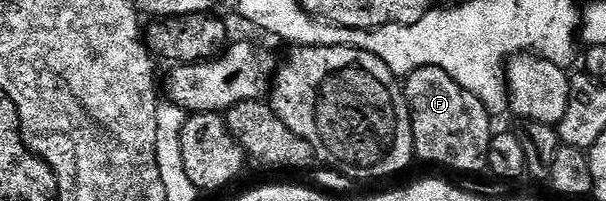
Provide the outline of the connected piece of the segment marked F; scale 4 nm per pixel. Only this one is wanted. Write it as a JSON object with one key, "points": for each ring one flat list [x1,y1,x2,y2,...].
{"points":[[434,67,415,69,415,73,404,76,403,86,411,113,414,156,420,162,422,159,453,171,484,172,489,165,489,146,495,126,483,101,475,93,463,90,443,69]]}

